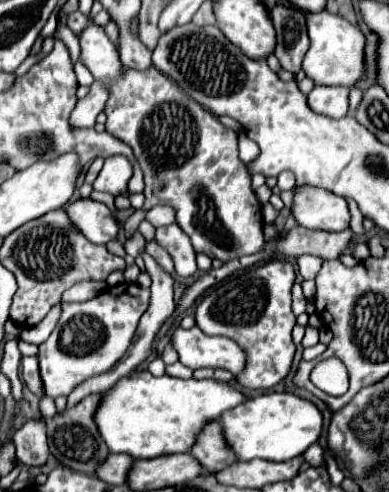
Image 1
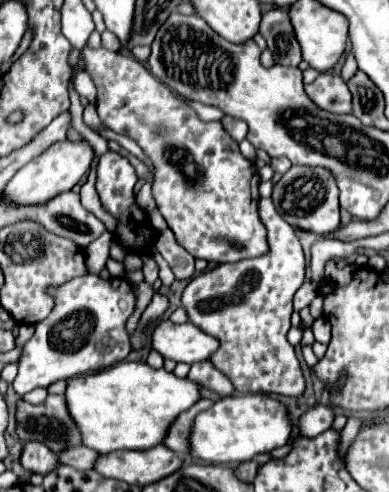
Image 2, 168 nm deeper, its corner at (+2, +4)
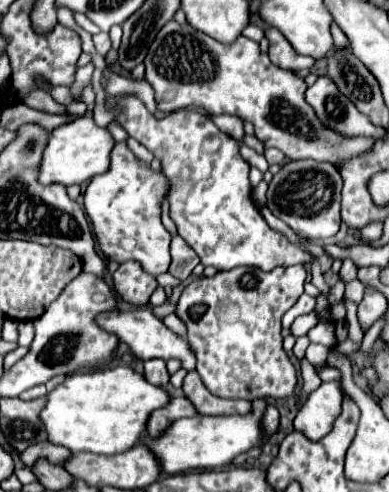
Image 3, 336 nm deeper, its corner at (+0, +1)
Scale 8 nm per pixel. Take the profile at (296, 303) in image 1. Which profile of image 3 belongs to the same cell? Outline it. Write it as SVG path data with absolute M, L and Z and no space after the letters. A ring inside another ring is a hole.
M306 293L300 295L300 299L296 301L296 305L290 307L290 311L284 313L284 317L282 317L284 335L290 335L290 325L292 325L292 321L294 321L296 317L300 317L300 315L304 315L304 313L310 313L314 307L316 307L316 299L314 299L314 297L306 295Z

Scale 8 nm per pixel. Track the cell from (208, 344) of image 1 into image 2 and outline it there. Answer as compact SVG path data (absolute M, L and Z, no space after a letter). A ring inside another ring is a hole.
M160 320L150 330L150 346L174 362L202 362L220 346L212 336L206 336L194 324L174 324L170 320Z

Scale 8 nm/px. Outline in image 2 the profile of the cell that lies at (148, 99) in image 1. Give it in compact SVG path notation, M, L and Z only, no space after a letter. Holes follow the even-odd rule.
M84 48L84 60L86 60L86 72L92 76L98 88L96 106L100 120L116 134L124 134L136 140L138 146L142 146L142 150L150 156L156 168L152 194L166 224L176 234L178 244L184 246L194 258L202 258L208 262L214 260L218 264L264 256L270 248L266 240L266 228L258 216L258 200L260 200L258 170L250 160L246 160L240 154L238 144L230 138L230 134L222 128L222 124L202 122L180 96L176 96L170 88L166 88L166 84L154 78L148 72L148 68L132 56L112 52L106 48L98 50Z

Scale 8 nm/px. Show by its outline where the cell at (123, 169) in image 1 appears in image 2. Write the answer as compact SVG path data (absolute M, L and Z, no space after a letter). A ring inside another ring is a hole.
M108 150L100 156L98 166L96 166L96 192L100 196L102 208L118 220L114 240L128 252L132 250L136 254L144 254L144 252L148 252L156 234L152 230L152 224L150 224L150 218L148 218L146 210L142 210L136 204L136 194L134 194L136 180L138 180L138 176L136 176L132 164L124 156L120 156L118 152Z

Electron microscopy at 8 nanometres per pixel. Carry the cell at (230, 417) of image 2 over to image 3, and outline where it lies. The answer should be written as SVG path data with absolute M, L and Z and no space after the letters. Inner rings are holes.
M254 399L252 411L246 415L196 415L188 419L178 419L176 423L172 423L172 427L168 427L168 433L164 433L160 439L146 441L144 437L144 443L152 447L152 451L156 451L156 457L160 459L166 475L190 469L226 467L232 465L232 461L238 455L254 447L262 447L270 441L270 435L262 425L264 411L266 411L264 399Z

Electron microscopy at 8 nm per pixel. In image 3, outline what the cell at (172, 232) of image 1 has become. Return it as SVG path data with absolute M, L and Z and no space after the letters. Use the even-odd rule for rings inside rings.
M178 235L172 237L170 251L172 251L172 263L168 273L174 275L178 281L186 281L192 275L192 269L200 263L198 255Z

